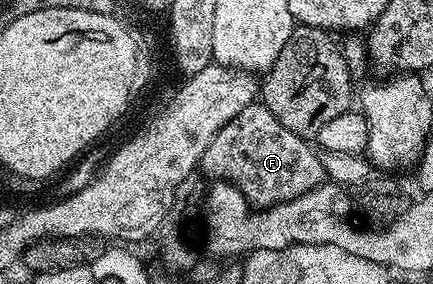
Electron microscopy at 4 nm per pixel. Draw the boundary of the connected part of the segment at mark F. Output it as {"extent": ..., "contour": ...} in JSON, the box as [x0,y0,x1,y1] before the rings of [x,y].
{"extent":[198,102,325,209],"contour":[[[261,102],[245,106],[237,118],[233,118],[209,142],[205,154],[199,160],[198,171],[208,181],[226,180],[235,184],[241,194],[256,209],[271,208],[275,204],[284,204],[318,184],[324,183],[325,175],[318,151],[310,148],[304,137],[285,130],[277,118]]]}

